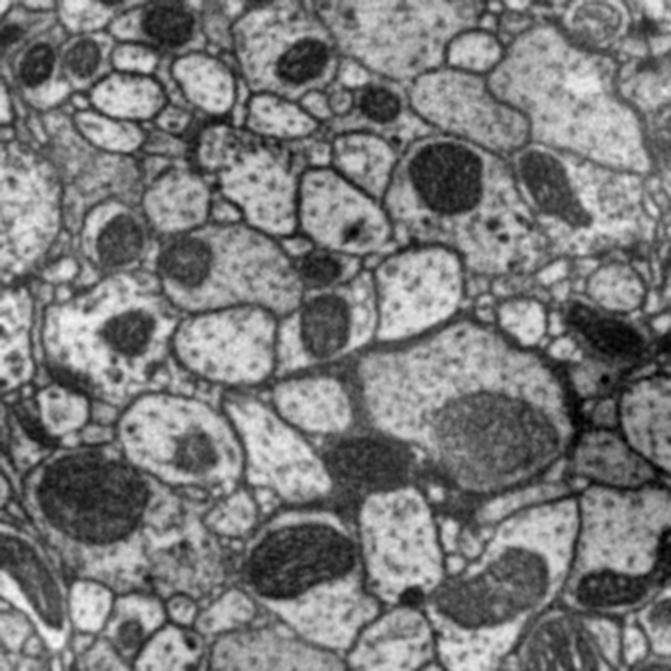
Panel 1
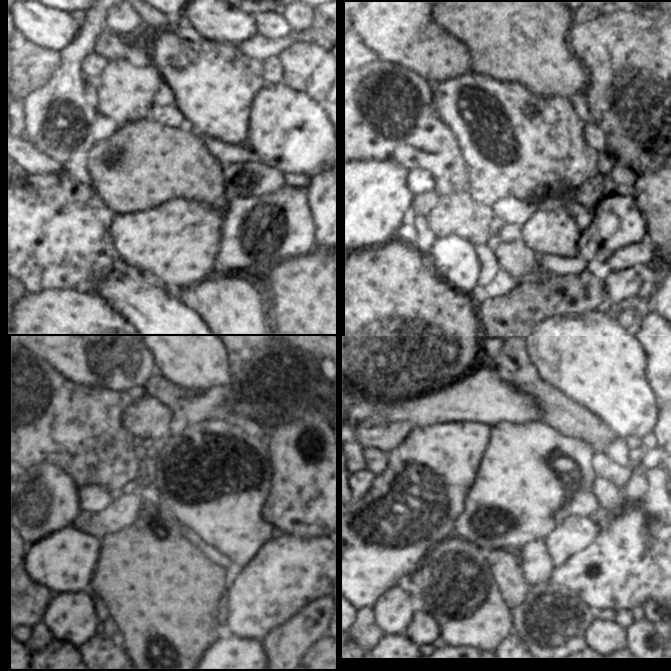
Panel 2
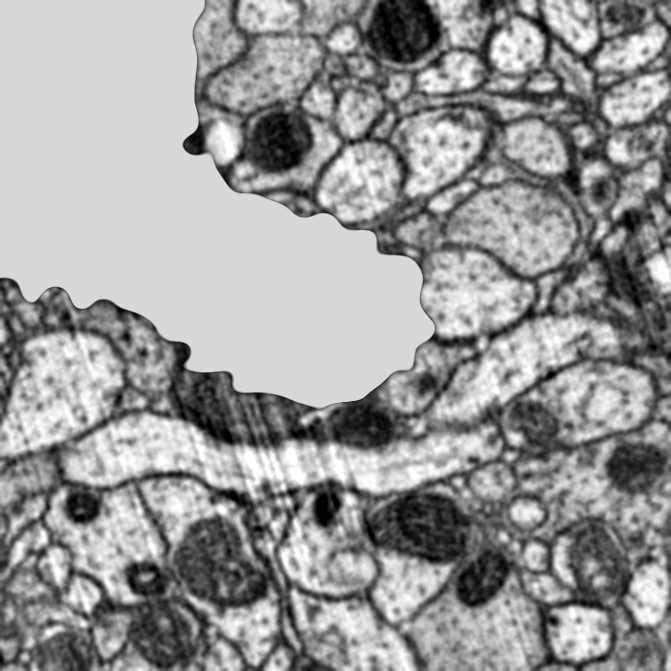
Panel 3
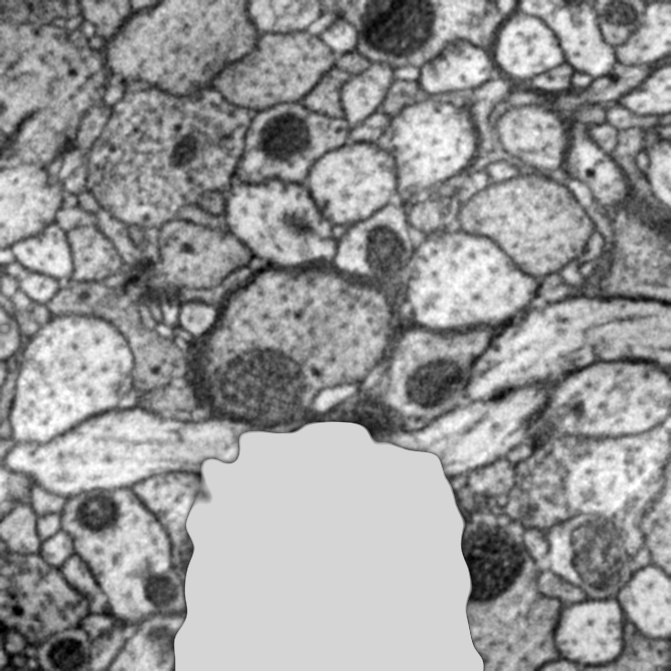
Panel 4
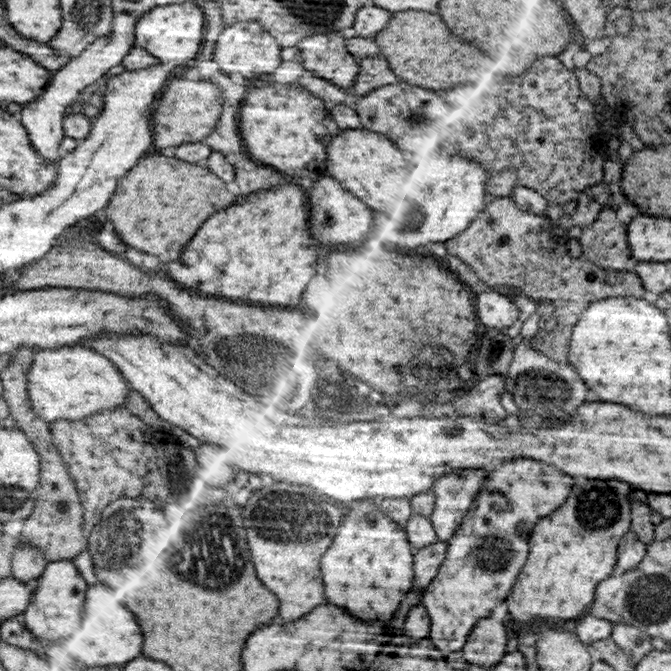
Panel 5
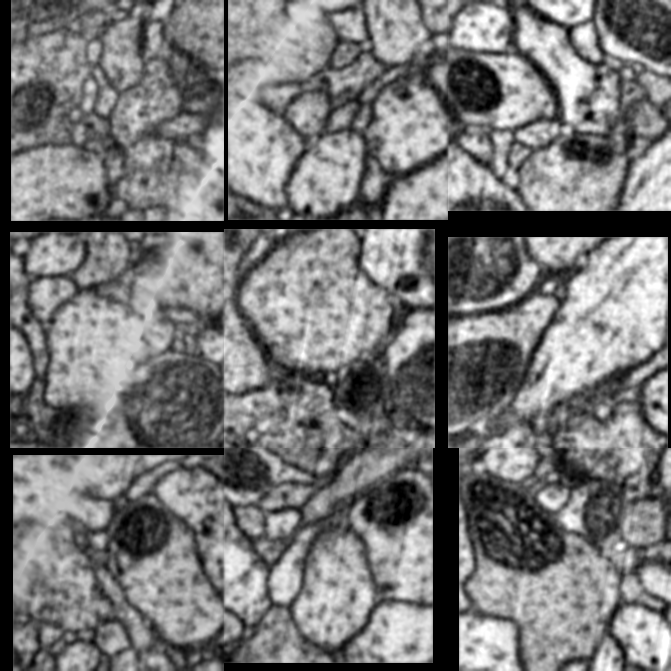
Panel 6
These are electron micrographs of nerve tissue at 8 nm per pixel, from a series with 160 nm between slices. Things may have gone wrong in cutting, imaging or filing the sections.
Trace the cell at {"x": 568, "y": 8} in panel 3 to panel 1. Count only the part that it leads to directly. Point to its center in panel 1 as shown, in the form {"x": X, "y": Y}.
{"x": 133, "y": 58}

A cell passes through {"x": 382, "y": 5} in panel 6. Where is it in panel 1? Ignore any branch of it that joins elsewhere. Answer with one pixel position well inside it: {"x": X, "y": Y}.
{"x": 363, "y": 159}

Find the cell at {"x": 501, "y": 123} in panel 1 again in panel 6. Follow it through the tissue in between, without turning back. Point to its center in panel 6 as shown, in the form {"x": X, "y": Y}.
{"x": 304, "y": 46}

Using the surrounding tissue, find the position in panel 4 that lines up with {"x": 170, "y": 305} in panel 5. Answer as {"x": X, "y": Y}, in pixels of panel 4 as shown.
{"x": 539, "y": 318}

